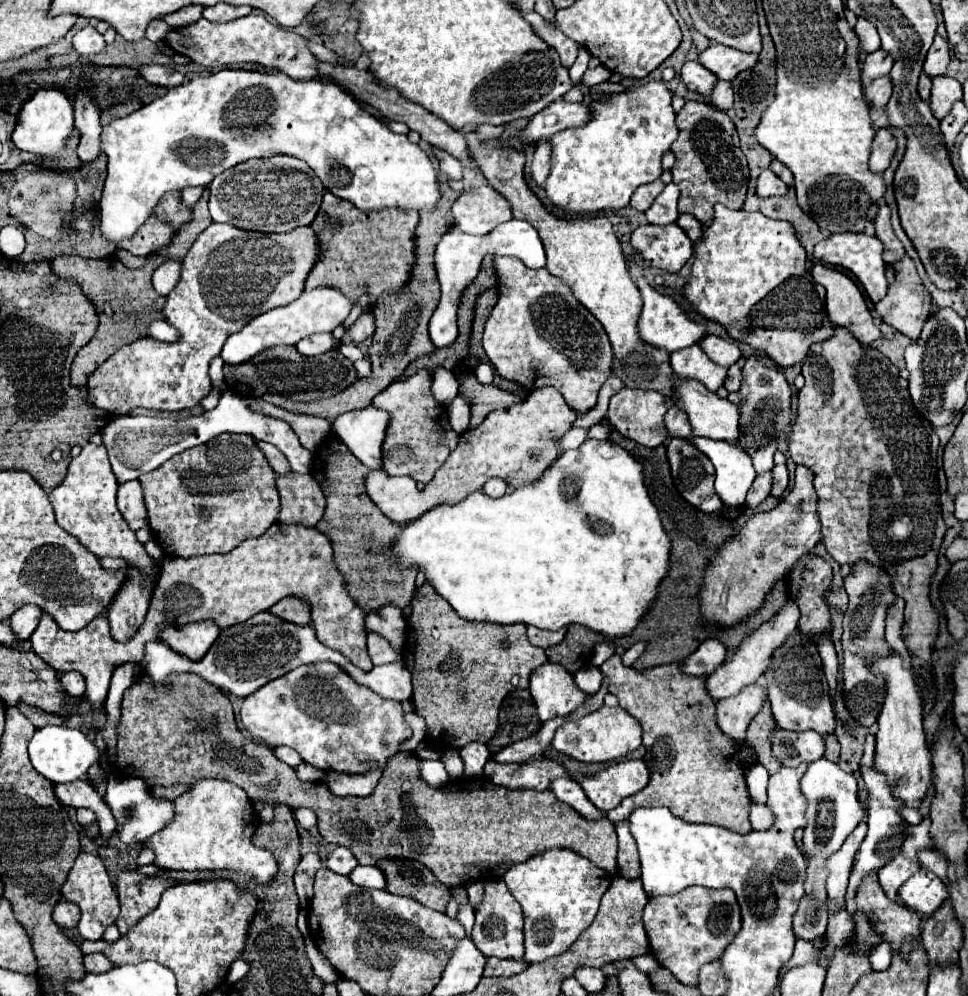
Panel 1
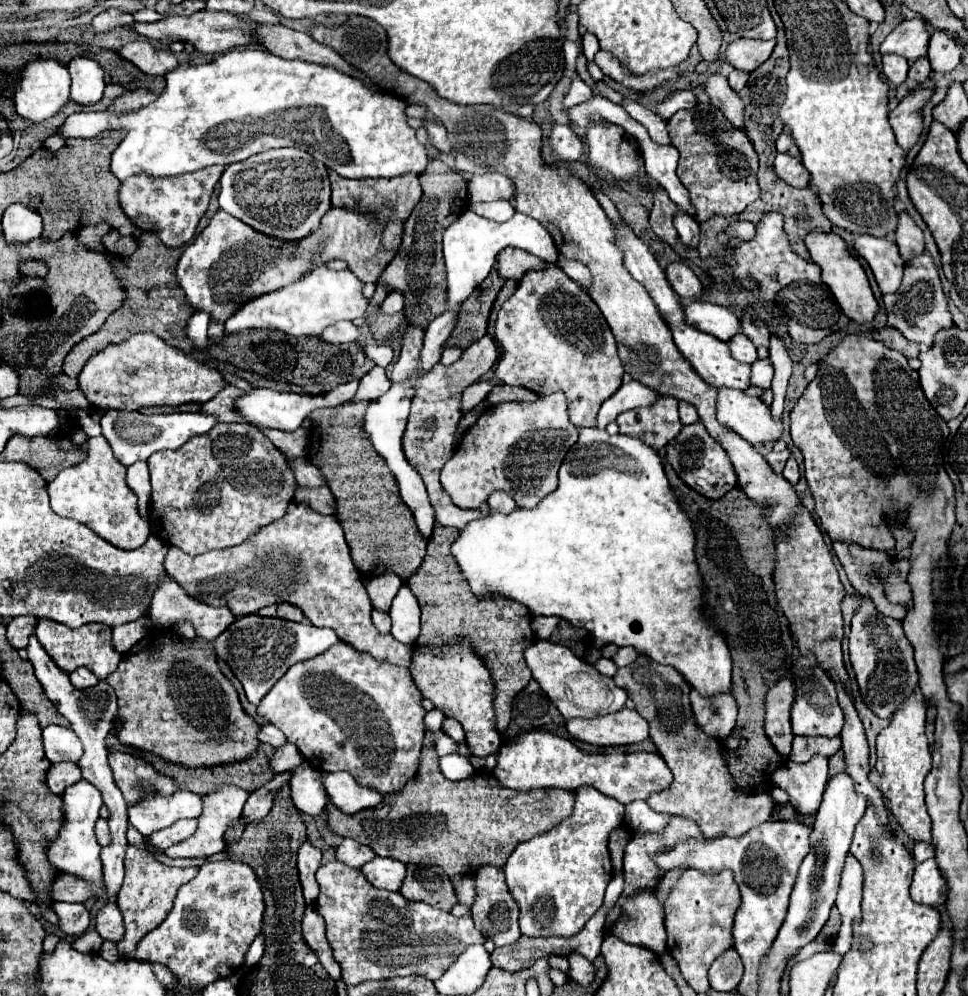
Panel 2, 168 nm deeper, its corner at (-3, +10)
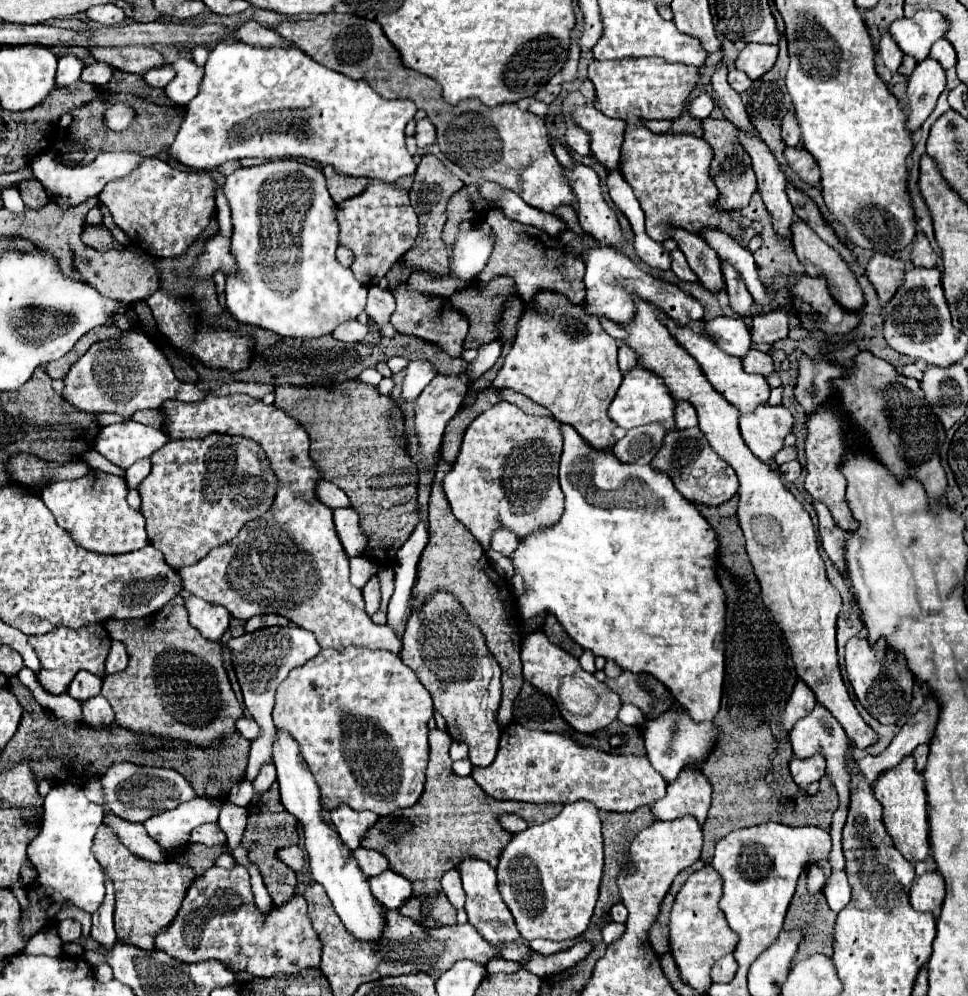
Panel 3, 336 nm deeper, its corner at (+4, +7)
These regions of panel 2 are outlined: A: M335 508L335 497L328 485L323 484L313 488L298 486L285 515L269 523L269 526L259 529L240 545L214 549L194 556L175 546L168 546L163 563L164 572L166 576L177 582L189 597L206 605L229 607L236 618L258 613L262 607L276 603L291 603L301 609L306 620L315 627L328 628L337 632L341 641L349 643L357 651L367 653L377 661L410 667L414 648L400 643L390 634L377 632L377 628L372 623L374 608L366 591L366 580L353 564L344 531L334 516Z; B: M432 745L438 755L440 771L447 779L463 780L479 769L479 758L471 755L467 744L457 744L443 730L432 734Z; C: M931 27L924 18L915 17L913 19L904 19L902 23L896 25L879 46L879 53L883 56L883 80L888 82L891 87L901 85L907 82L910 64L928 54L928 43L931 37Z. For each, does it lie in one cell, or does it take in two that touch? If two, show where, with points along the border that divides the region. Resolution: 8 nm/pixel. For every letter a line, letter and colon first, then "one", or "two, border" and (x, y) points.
A: two, border (292, 502), (305, 504), (321, 514), (333, 515)
B: two, border (438, 756), (449, 752), (464, 754), (475, 769)
C: two, border (883, 56), (893, 53), (903, 56), (910, 63)

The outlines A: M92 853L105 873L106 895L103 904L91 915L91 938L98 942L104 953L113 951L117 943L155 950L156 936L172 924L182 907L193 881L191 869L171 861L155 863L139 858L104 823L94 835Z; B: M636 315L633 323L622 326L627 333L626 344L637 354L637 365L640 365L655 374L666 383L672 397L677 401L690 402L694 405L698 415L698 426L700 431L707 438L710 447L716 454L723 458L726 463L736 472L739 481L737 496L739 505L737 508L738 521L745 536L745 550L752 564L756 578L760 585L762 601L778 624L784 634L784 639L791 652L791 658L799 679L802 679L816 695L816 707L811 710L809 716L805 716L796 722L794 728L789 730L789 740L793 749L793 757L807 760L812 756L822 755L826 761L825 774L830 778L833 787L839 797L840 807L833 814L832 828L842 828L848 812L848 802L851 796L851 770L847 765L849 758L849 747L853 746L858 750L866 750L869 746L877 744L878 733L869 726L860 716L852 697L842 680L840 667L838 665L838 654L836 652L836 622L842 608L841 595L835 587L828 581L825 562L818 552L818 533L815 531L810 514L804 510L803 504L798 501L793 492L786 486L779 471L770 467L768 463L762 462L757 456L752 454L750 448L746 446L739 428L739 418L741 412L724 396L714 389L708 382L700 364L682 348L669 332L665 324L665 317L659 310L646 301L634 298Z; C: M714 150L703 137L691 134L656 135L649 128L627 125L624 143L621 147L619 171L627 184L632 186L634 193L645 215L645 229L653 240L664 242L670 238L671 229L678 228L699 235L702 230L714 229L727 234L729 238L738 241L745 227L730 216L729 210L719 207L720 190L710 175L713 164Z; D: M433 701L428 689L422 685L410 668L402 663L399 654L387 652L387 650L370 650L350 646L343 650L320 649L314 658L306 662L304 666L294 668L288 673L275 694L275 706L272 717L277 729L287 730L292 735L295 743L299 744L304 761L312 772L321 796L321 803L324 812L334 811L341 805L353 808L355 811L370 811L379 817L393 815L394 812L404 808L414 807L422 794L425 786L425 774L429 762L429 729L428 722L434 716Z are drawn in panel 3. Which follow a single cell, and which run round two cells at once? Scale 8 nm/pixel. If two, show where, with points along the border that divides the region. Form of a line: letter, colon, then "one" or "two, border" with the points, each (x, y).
A: two, border (105, 875), (108, 876), (114, 889), (112, 920), (117, 942)
B: two, border (817, 704), (819, 703), (837, 721), (852, 745)
C: one
D: one

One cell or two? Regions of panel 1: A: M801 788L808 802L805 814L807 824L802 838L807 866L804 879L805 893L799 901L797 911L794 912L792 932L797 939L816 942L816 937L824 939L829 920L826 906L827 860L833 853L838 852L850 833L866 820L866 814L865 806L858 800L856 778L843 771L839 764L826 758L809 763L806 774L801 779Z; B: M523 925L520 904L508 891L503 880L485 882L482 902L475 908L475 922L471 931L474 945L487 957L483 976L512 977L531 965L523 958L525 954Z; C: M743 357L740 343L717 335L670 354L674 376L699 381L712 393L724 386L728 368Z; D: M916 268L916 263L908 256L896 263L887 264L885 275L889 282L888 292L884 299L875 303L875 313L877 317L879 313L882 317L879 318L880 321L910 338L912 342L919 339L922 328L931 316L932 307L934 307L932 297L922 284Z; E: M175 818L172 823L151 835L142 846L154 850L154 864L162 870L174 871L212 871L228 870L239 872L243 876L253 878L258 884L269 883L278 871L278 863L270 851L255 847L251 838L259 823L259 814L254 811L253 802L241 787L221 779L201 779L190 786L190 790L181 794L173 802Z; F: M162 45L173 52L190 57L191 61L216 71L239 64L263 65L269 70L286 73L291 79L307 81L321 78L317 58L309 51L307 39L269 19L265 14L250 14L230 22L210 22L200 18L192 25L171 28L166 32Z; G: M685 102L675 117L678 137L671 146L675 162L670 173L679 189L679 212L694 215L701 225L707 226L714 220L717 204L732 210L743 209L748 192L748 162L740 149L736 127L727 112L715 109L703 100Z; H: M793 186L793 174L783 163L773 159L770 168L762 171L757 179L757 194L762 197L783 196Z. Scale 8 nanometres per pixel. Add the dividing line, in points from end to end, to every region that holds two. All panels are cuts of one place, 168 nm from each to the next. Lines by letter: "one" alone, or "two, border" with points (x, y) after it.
A: one
B: two, border (487, 958), (490, 956), (522, 958)
C: two, border (699, 344), (716, 363), (727, 368)
D: one
E: one
F: one
G: one
H: two, border (769, 169), (780, 177), (790, 186)

